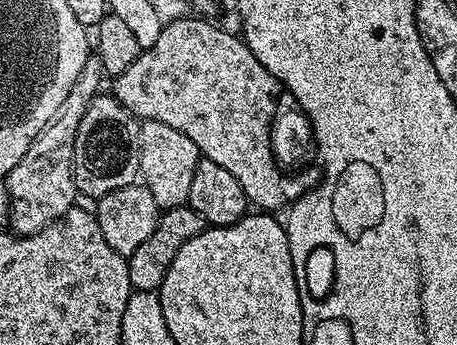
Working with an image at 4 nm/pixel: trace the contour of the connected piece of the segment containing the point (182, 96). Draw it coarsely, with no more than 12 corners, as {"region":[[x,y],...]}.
{"region":[[168,20],[113,96],[288,204],[281,86],[242,36]]}

